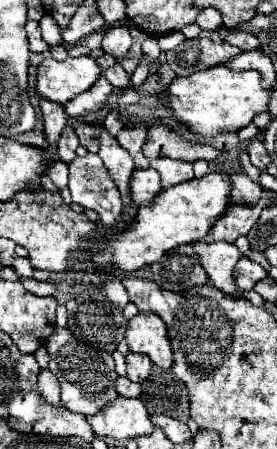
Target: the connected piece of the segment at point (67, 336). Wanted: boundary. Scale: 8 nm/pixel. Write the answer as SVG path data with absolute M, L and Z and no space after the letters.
M55 327L55 331L45 341L45 347L51 357L49 369L61 383L61 405L67 411L89 417L107 407L107 403L111 405L115 403L115 399L119 399L119 393L115 391L115 381L119 379L119 375L115 373L111 353L79 341L67 327Z

